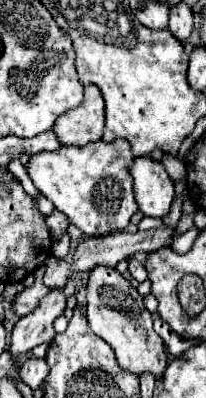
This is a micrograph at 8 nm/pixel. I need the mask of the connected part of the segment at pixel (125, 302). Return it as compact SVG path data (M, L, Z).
M95 266L95 270L91 270L87 284L87 320L91 330L113 348L121 370L135 376L149 372L155 376L155 380L163 378L163 372L167 368L163 340L153 330L153 320L143 304L143 298L115 268Z

